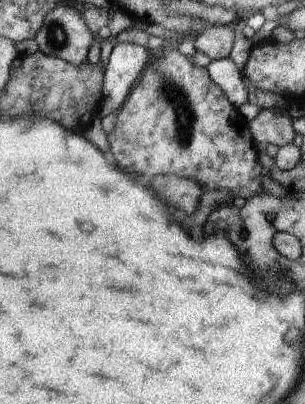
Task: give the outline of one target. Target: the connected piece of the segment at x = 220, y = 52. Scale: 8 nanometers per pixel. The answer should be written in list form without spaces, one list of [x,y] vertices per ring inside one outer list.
[[[213,25],[195,36],[196,50],[209,56],[211,61],[229,57],[234,44],[234,30],[227,25]]]

